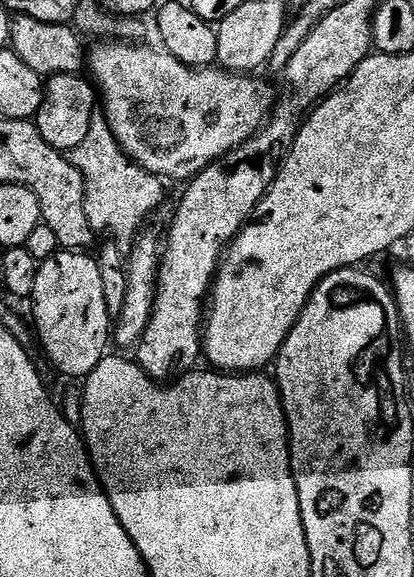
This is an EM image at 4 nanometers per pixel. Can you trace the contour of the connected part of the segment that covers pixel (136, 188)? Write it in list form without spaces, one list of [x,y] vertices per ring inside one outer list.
[[[101,113],[94,114],[83,145],[71,152],[71,158],[79,173],[83,173],[87,221],[91,221],[94,232],[106,231],[118,244],[132,244],[148,224],[145,222],[160,209],[166,184],[143,170],[121,150],[111,125]]]

